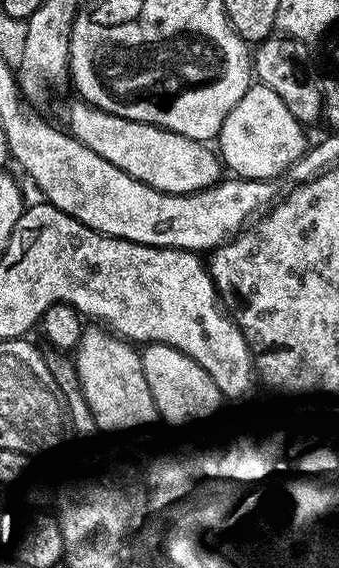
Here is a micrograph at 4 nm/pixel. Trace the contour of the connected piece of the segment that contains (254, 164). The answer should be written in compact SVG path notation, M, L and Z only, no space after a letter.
M252 85L248 87L245 97L241 97L241 101L229 109L229 117L225 117L217 136L217 151L222 166L232 176L273 181L282 171L283 174L288 172L307 152L309 140L303 131L306 131L304 124L293 117L273 89L264 85Z

